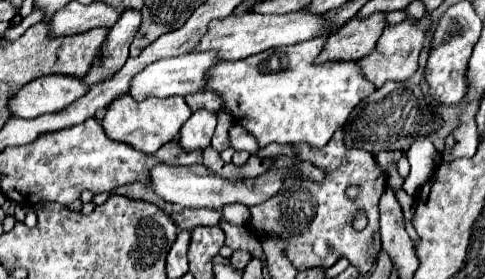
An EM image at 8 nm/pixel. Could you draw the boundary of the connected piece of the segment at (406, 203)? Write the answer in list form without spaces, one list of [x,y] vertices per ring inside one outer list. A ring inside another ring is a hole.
[[[395,188],[395,198],[397,198],[397,202],[401,204],[401,208],[403,208],[403,216],[407,218],[407,220],[411,220],[411,216],[413,216],[413,198],[407,194],[407,192],[403,192],[401,188]]]

